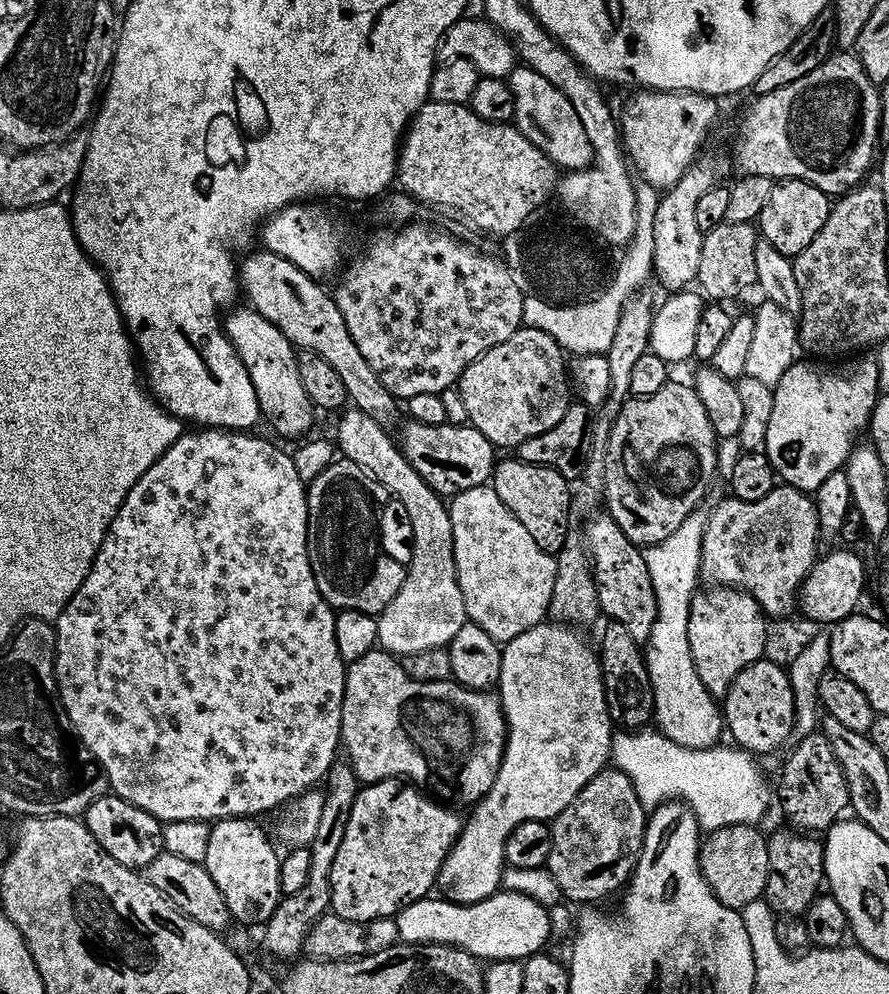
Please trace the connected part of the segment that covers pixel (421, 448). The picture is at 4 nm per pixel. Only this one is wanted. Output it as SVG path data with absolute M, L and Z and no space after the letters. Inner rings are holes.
M449 422L406 425L402 451L412 464L412 469L437 494L448 498L457 492L485 487L493 479L494 465L498 460L497 449L476 428Z

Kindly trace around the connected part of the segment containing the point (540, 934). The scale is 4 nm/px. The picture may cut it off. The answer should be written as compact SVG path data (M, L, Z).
M501 890L477 904L453 904L447 898L436 899L414 902L395 917L396 932L406 943L418 946L447 944L454 949L463 949L484 962L524 962L545 951L544 943L552 932L552 920L538 901L520 892Z

